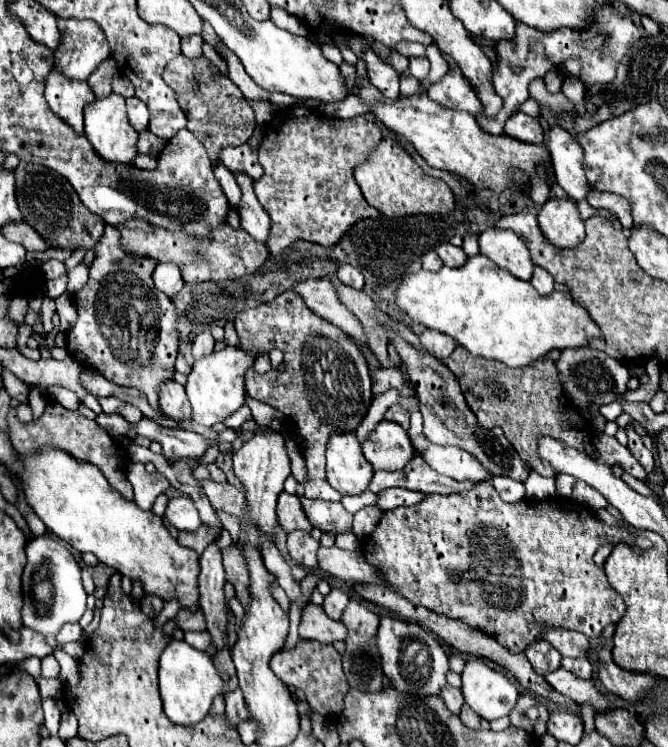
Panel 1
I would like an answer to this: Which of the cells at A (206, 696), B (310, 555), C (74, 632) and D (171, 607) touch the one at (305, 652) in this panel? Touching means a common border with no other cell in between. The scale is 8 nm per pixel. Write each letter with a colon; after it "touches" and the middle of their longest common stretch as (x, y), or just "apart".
A: apart
B: apart
C: apart
D: apart

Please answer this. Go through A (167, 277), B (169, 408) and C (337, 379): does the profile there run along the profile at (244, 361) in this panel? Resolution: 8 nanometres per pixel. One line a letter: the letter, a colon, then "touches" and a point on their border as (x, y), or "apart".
A: apart
B: touches (189, 402)
C: touches (244, 380)

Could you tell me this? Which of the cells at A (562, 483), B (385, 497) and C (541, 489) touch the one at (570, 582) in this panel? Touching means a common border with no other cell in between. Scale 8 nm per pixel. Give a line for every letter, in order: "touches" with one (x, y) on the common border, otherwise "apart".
A: touches (563, 496)
B: touches (405, 505)
C: touches (540, 499)

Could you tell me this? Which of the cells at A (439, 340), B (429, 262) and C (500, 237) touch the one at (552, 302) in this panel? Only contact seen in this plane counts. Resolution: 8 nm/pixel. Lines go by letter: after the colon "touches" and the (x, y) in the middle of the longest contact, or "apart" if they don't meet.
A: touches (445, 333)
B: touches (432, 271)
C: touches (503, 268)

